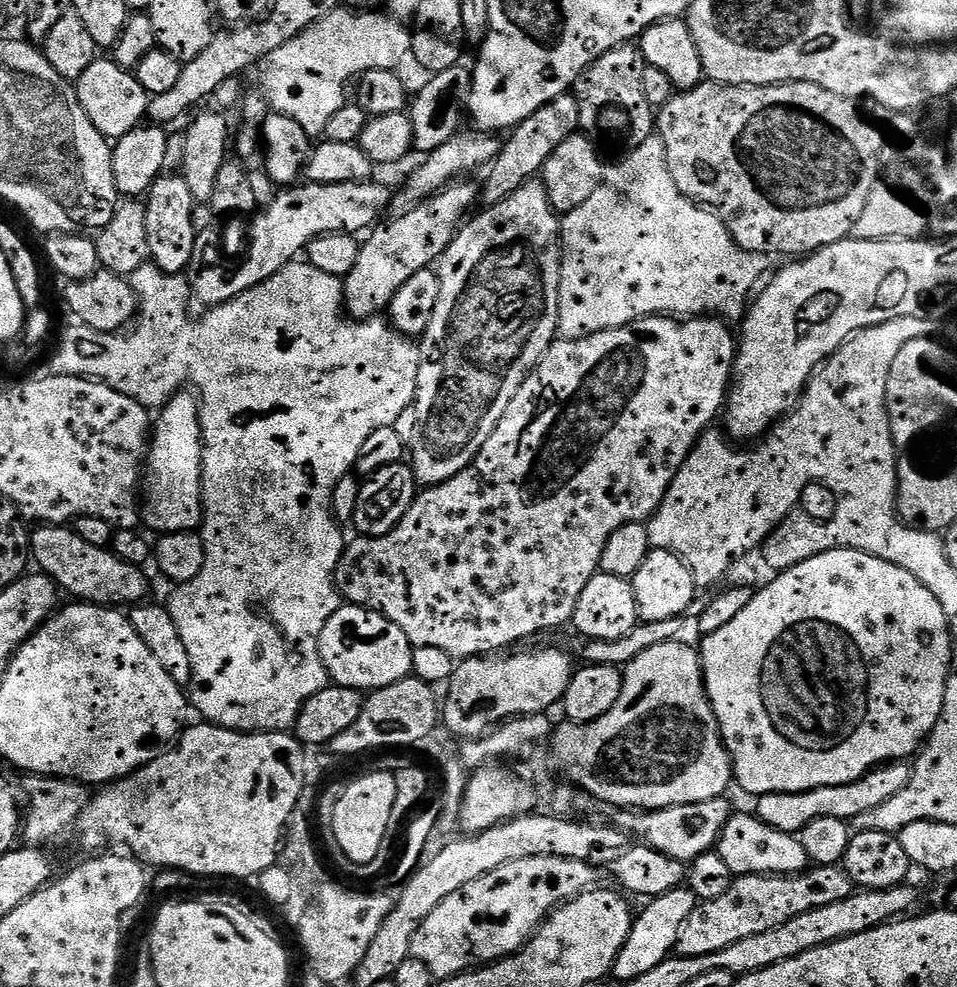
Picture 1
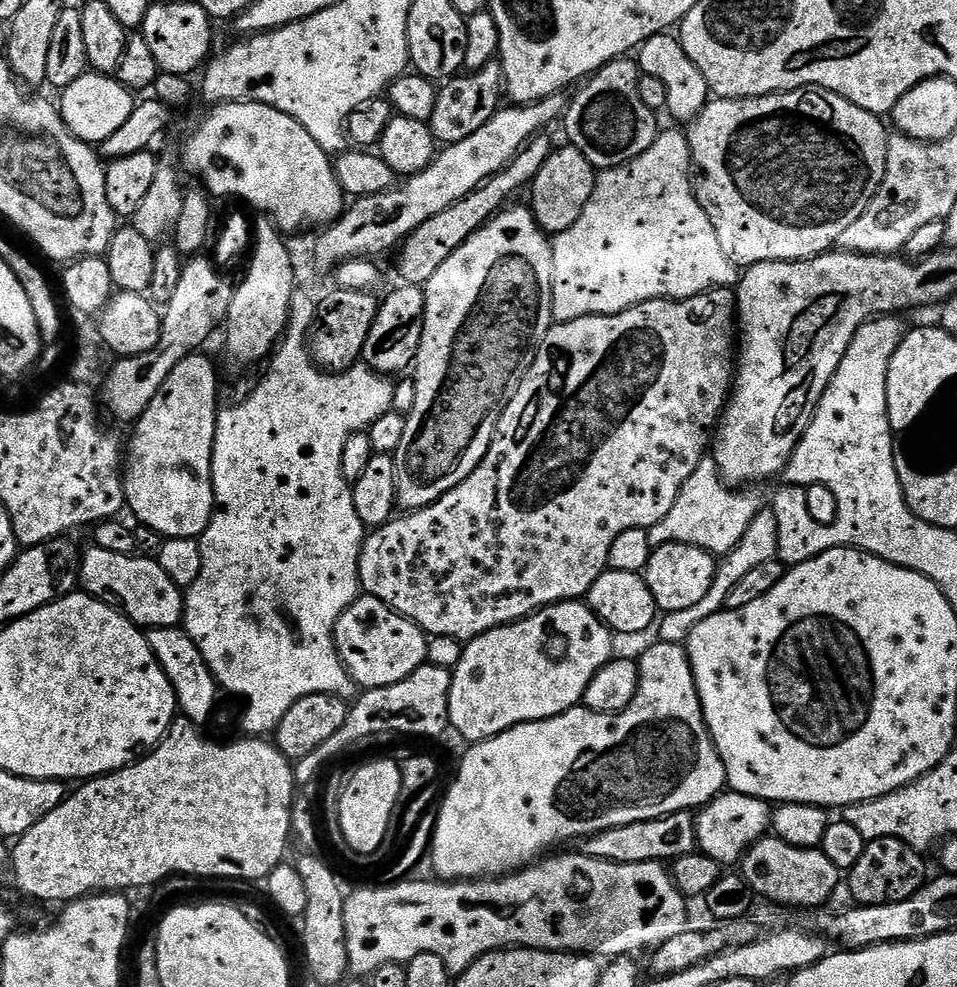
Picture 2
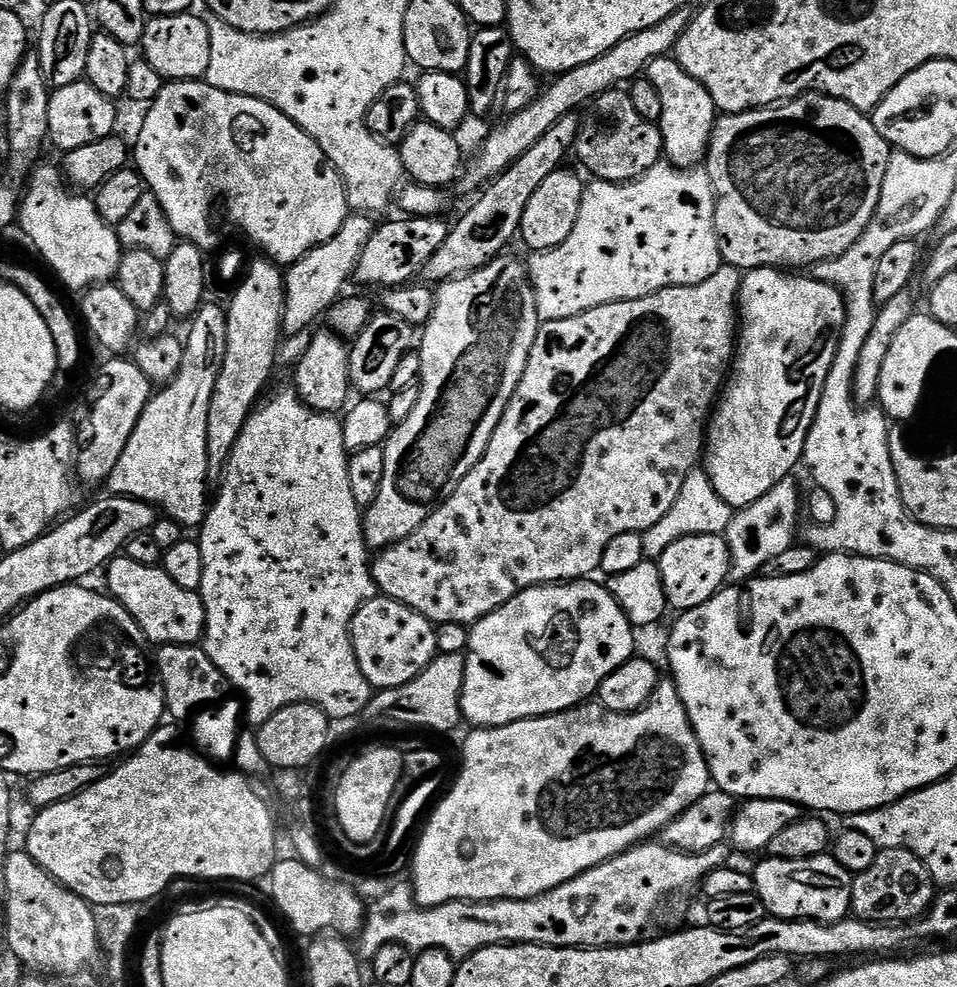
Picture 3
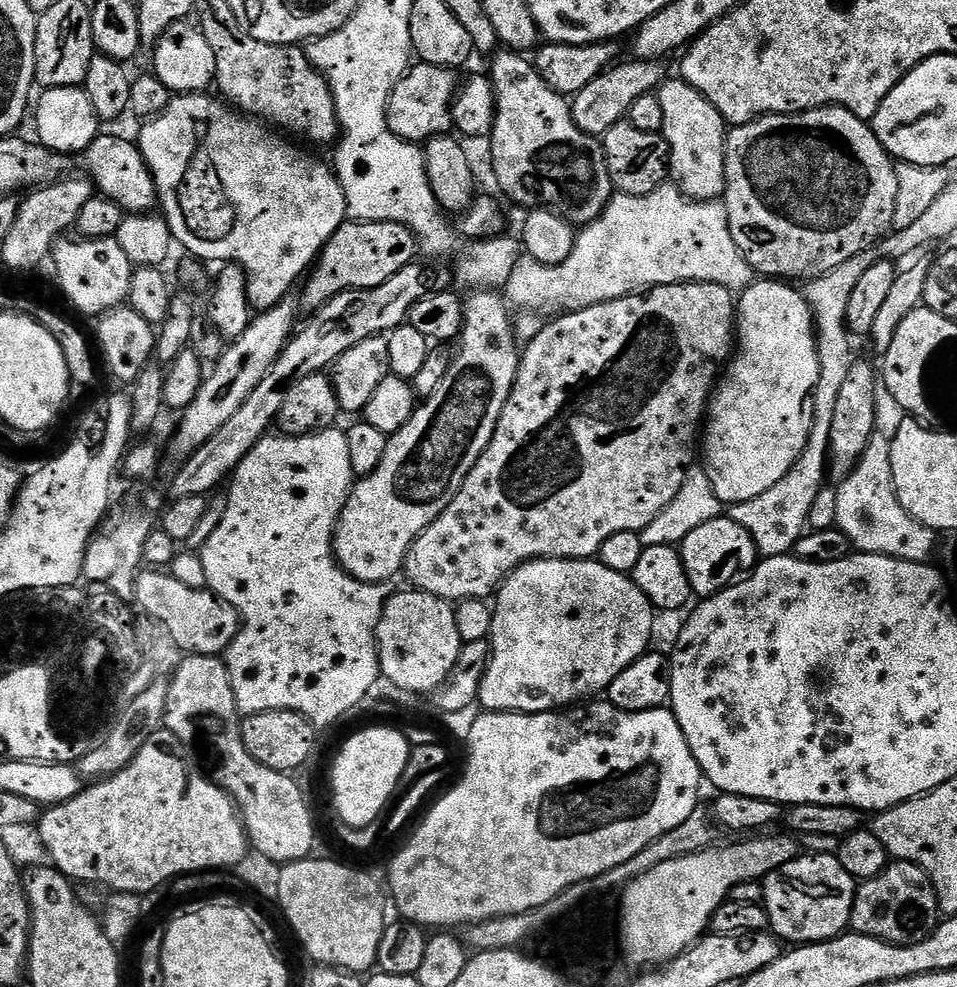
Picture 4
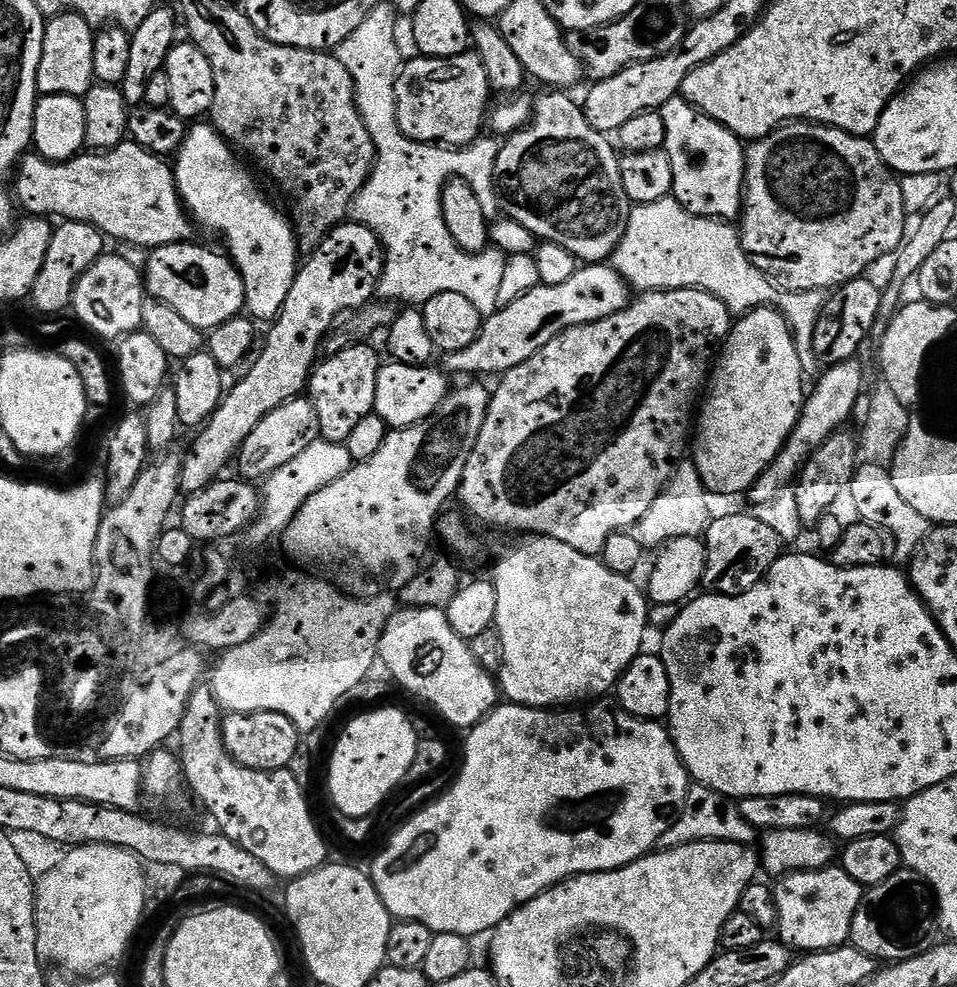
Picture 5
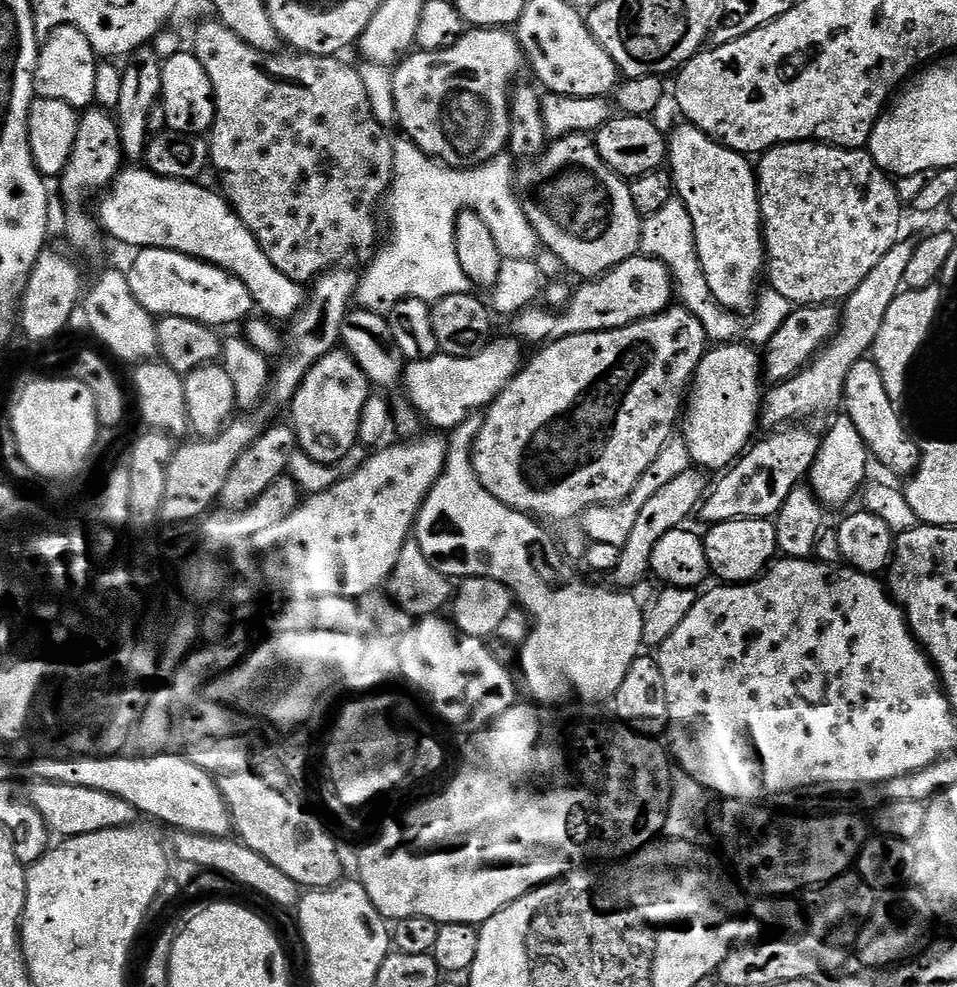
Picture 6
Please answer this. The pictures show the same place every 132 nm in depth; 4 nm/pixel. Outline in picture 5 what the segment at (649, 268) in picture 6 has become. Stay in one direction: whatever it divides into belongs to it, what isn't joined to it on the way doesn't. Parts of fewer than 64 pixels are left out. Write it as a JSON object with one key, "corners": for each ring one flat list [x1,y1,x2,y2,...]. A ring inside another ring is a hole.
{"corners":[[604,262,585,263,583,266,577,267,576,273,570,278,566,278,566,282,558,282,558,286,540,284,526,294,522,294,514,302,510,302,510,306,497,308,492,316,487,317,481,323,480,333,475,342,470,346,466,346,466,350,450,352,443,357,443,371,448,374,461,372,464,378,475,377,472,376,475,372,503,374,510,371,514,366,534,358,534,354,538,354,538,350,542,350,542,346,554,342,554,338,558,338,566,330,577,328,590,322,598,322,602,318,610,318,628,307,629,303,630,289,628,283,616,274,615,268]]}

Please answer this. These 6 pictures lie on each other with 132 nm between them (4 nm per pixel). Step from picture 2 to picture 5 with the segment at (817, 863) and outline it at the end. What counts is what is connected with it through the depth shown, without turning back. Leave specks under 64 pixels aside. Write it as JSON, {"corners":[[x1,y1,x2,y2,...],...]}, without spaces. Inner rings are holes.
{"corners":[[829,866,816,868,812,872,792,872,788,876,779,877,775,885,776,905,778,906,778,939,790,949,800,954,809,952,830,952,834,948,843,948,849,943,852,934,854,914,864,898,865,889,850,874,846,874,843,867]]}

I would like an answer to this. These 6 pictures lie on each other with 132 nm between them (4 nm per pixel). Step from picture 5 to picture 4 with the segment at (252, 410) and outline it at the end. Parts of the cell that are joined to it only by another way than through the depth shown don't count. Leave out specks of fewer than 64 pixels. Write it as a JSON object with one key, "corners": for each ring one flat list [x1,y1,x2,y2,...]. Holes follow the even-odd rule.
{"corners":[[366,220,363,222,345,222,335,234,328,239,328,244,320,253,304,288,305,309,319,310,329,304,334,297,354,288,373,288,382,286,398,270,413,263,418,256,416,235,398,222,385,220]]}

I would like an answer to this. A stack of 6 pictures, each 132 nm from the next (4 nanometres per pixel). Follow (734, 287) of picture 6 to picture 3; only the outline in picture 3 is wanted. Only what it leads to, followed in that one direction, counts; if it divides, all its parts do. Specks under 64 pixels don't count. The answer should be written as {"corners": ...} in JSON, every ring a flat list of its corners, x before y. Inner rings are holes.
{"corners":[[671,55,659,56,650,62,646,78,654,82,662,97,662,118,658,127,664,139,663,155,679,168,690,168,708,156,708,145,712,143,712,131,716,128,718,109,714,98]]}

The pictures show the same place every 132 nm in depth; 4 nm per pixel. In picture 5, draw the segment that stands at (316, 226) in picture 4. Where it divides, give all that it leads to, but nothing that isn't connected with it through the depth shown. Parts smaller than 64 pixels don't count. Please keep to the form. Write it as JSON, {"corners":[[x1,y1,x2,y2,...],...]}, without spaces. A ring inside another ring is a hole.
{"corners":[[193,123,174,157,176,189,189,217,199,227,201,224,206,231,224,239,227,255,244,280,247,315,256,322,271,322,279,316,286,294,294,286,298,241,291,219,260,193,255,178,240,165,239,159,211,123]]}

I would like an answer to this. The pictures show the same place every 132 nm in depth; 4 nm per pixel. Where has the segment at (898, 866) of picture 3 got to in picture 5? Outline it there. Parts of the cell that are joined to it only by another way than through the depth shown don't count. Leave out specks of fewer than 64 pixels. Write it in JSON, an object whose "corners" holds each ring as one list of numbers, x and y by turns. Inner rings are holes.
{"corners":[[904,866,886,882,865,891,854,914,850,944,877,962,895,962,926,954,941,936,940,913,932,888,922,874]]}

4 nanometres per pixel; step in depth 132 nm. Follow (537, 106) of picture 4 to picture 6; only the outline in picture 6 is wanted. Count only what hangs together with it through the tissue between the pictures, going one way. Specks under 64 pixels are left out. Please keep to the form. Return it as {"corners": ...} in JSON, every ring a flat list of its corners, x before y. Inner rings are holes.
{"corners":[[575,134,553,139,544,151,523,161,515,169,514,187,520,197,520,205,530,218,530,226,538,234,541,245,562,258,569,273,577,272,580,278,603,276,615,264,621,264,641,251,640,229,642,217,630,198,629,181,612,171,598,154,596,141,588,134]]}

